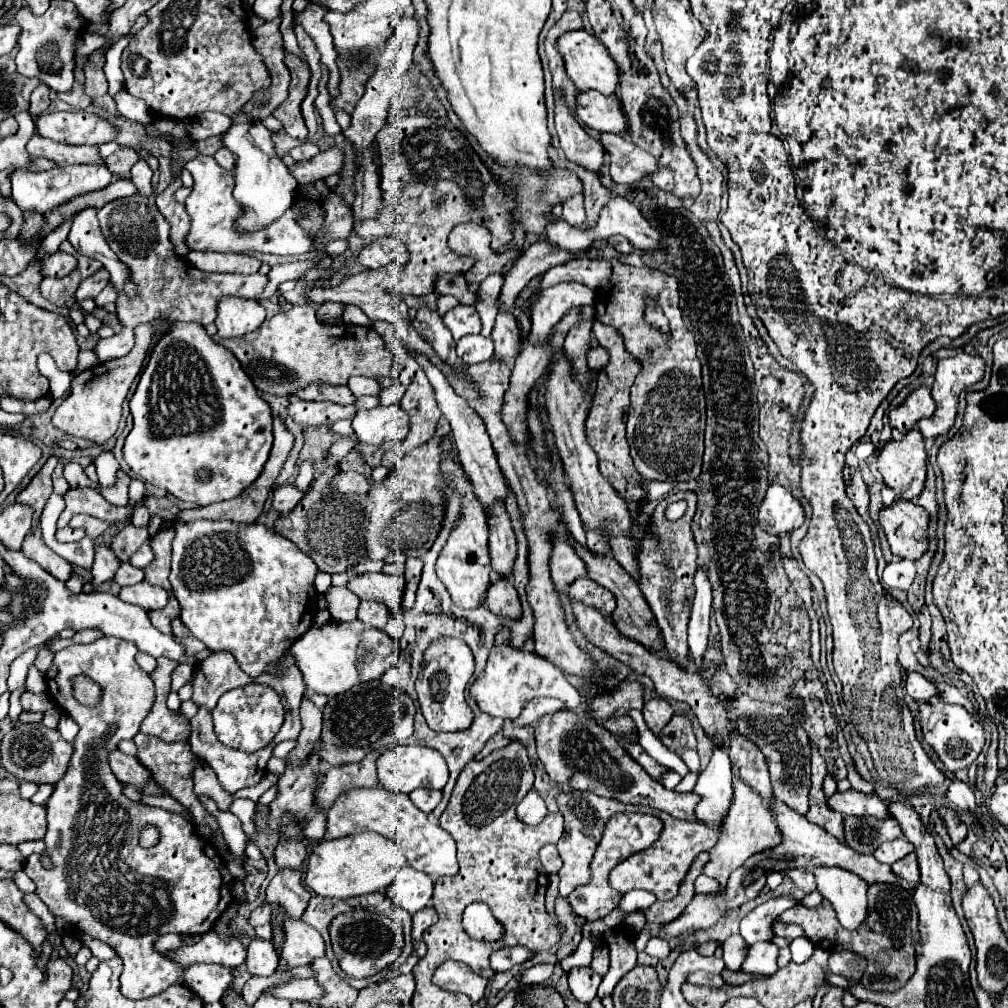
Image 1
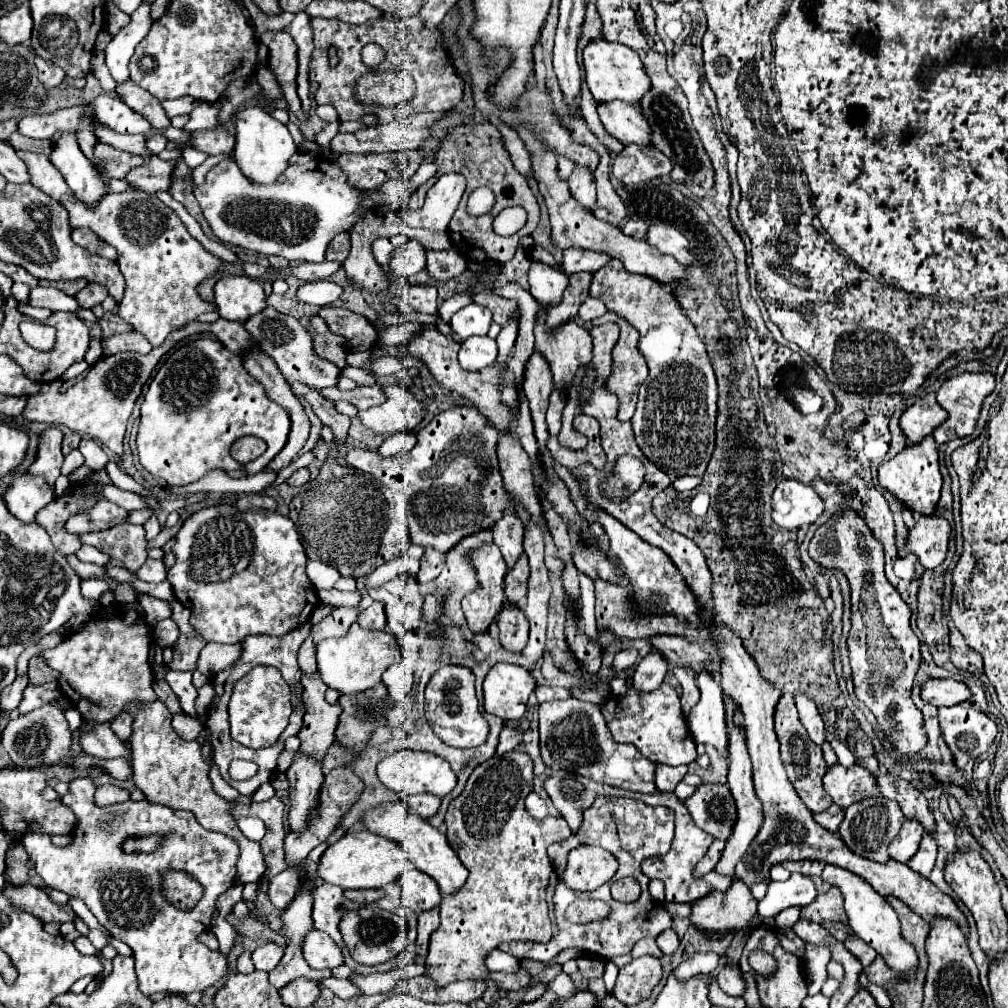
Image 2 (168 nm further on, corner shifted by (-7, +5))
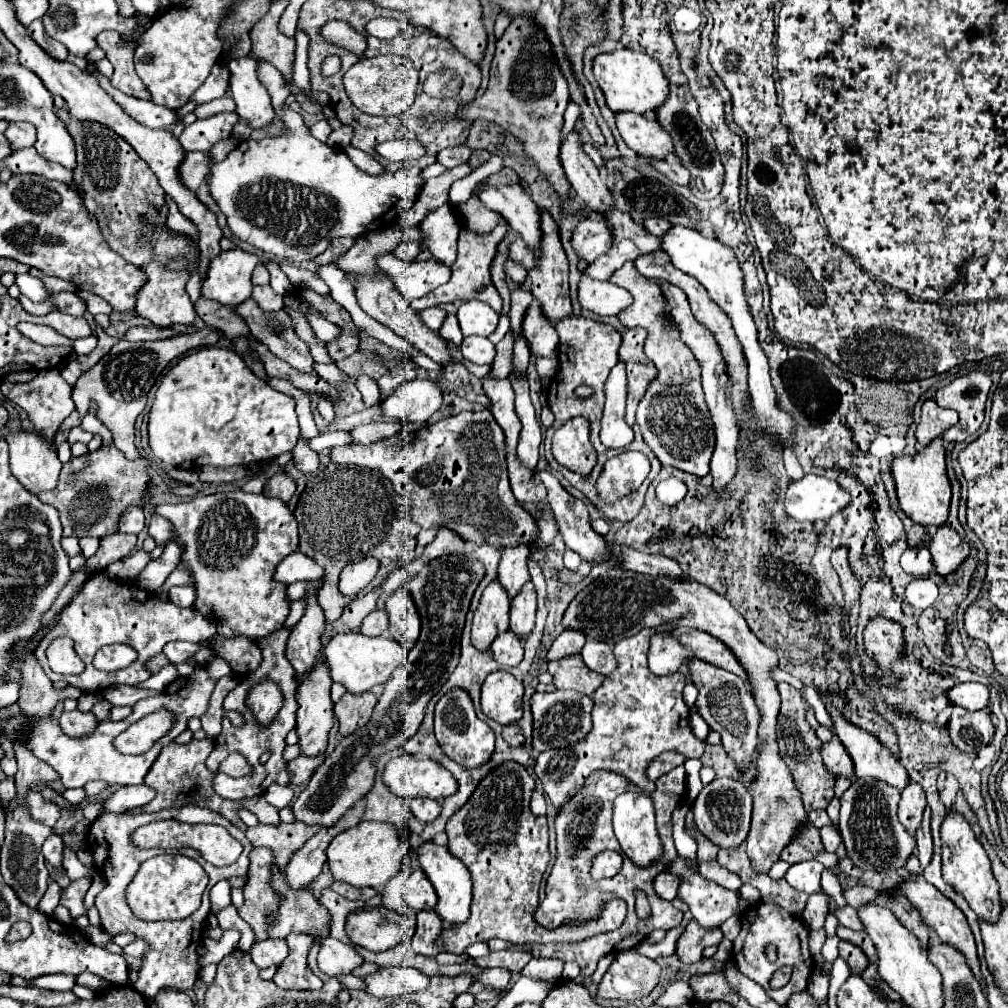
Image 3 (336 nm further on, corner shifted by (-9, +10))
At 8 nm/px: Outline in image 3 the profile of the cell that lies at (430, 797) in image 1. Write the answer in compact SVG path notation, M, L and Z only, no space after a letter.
M410 799L410 811L422 823L428 823L440 815L440 803L432 799Z

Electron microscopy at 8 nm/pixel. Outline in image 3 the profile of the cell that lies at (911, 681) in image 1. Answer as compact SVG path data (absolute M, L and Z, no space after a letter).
M958 683L946 691L950 703L964 709L984 709L988 703L988 687L982 683Z

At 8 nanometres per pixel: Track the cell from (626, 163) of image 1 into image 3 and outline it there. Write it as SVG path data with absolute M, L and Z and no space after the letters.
M650 159L650 165L678 185L688 185L690 183L690 173L688 173L686 167L680 165L678 159L672 159L672 163L668 163L666 159Z

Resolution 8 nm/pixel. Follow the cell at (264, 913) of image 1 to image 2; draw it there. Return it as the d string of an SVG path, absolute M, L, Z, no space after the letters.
M288 868L272 878L268 896L274 906L286 908L288 902L294 900L294 894L298 894L298 886L302 886L302 872Z

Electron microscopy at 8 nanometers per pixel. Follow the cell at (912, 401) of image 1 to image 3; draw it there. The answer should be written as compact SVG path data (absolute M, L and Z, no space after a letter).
M926 399L920 411L920 423L916 427L916 439L920 447L926 447L932 439L940 437L944 429L956 425L958 413L952 409L942 409L934 399Z

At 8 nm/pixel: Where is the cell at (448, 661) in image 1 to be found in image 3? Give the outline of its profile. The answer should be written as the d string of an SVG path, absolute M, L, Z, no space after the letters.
M460 687L450 689L446 695L438 699L434 709L434 733L442 751L468 769L488 761L488 757L494 751L494 731L486 721L478 719L470 693Z

